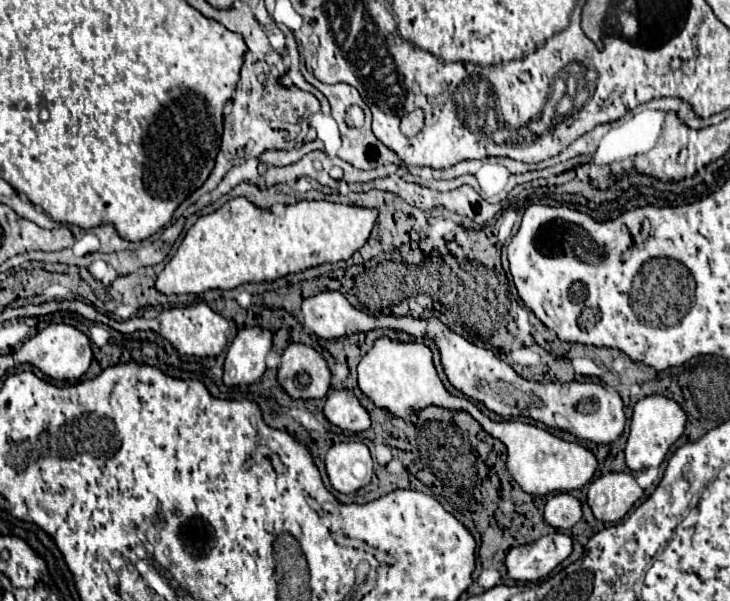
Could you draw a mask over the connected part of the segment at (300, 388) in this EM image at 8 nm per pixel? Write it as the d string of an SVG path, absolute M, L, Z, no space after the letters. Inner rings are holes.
M290 344L278 368L278 384L294 400L324 398L330 390L330 370L324 358L310 346Z

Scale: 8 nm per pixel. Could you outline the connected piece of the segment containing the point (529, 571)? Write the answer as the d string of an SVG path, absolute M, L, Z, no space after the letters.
M554 532L542 536L536 542L516 546L506 554L506 574L512 580L520 582L534 582L546 578L564 558L572 552L572 540L562 534Z

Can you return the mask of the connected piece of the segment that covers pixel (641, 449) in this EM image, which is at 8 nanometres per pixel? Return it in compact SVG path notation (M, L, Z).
M646 396L636 402L630 422L630 434L624 448L624 460L630 470L646 470L646 468L658 468L668 448L682 436L686 426L686 414L684 410L670 398L664 396Z

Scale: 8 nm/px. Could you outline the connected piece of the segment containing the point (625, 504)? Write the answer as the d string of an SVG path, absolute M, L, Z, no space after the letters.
M610 472L590 482L588 504L596 520L618 522L642 498L642 488L626 472Z

